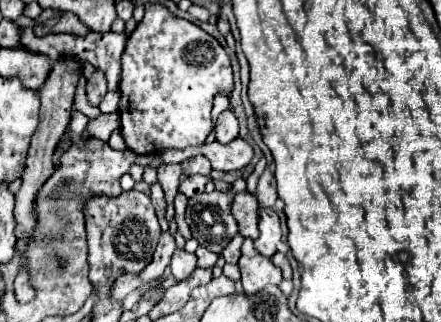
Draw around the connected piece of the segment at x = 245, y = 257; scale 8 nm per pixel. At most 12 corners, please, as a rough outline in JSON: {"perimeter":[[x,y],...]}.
{"perimeter":[[242,242],[238,268],[248,296],[282,282],[280,268]]}

